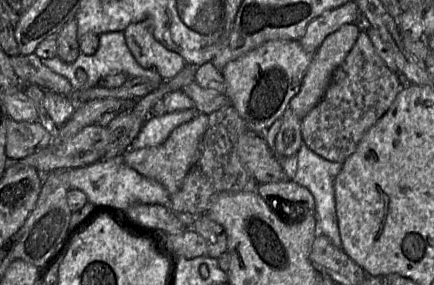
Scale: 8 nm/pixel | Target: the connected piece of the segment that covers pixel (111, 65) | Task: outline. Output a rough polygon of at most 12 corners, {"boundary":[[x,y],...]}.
{"boundary":[[122,31],[100,34],[93,55],[80,53],[74,90],[123,73],[158,86],[156,71],[137,63]]}

